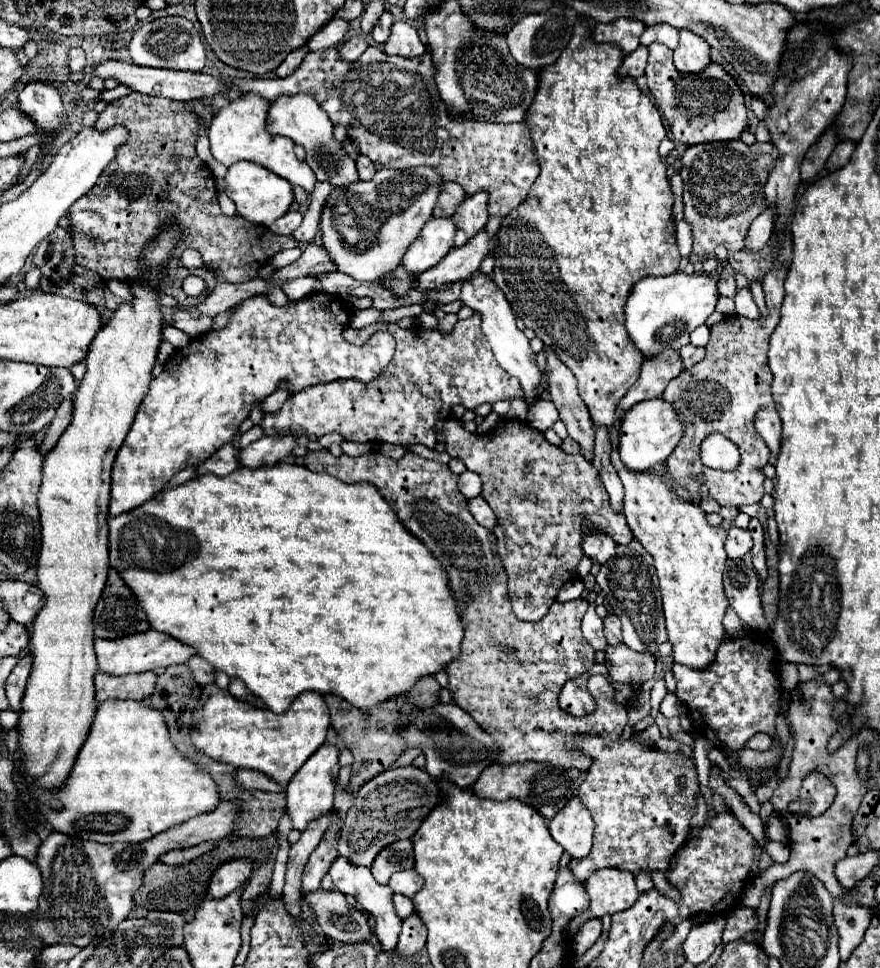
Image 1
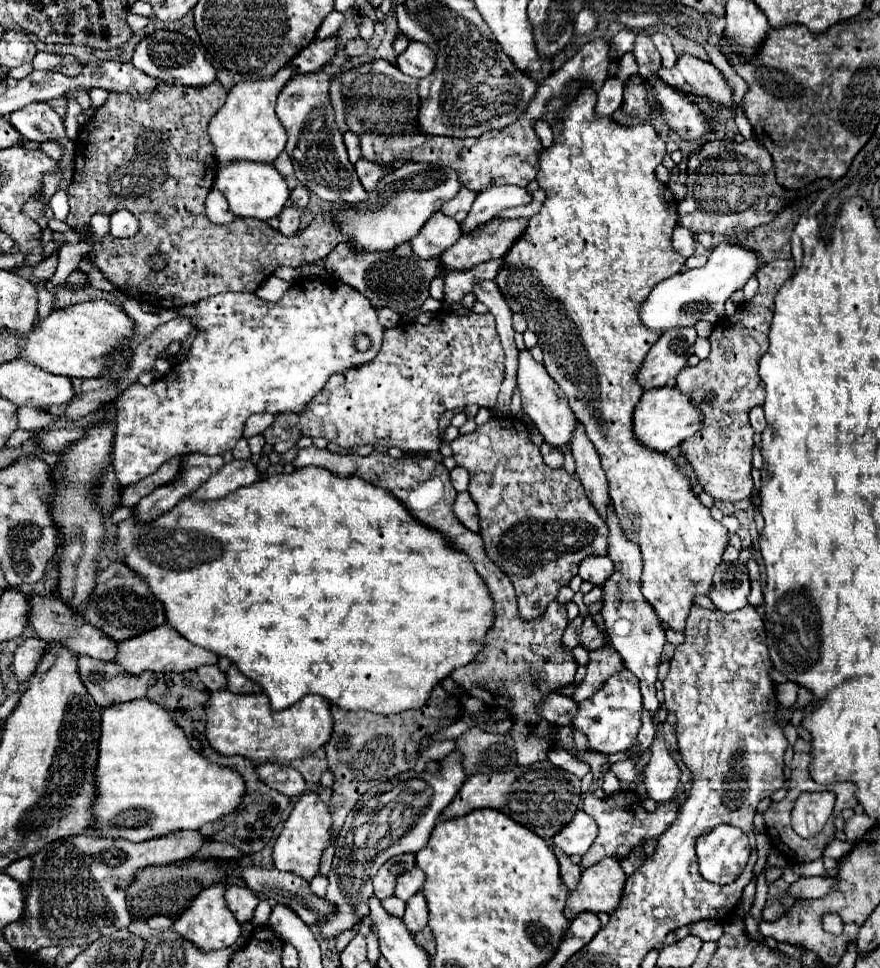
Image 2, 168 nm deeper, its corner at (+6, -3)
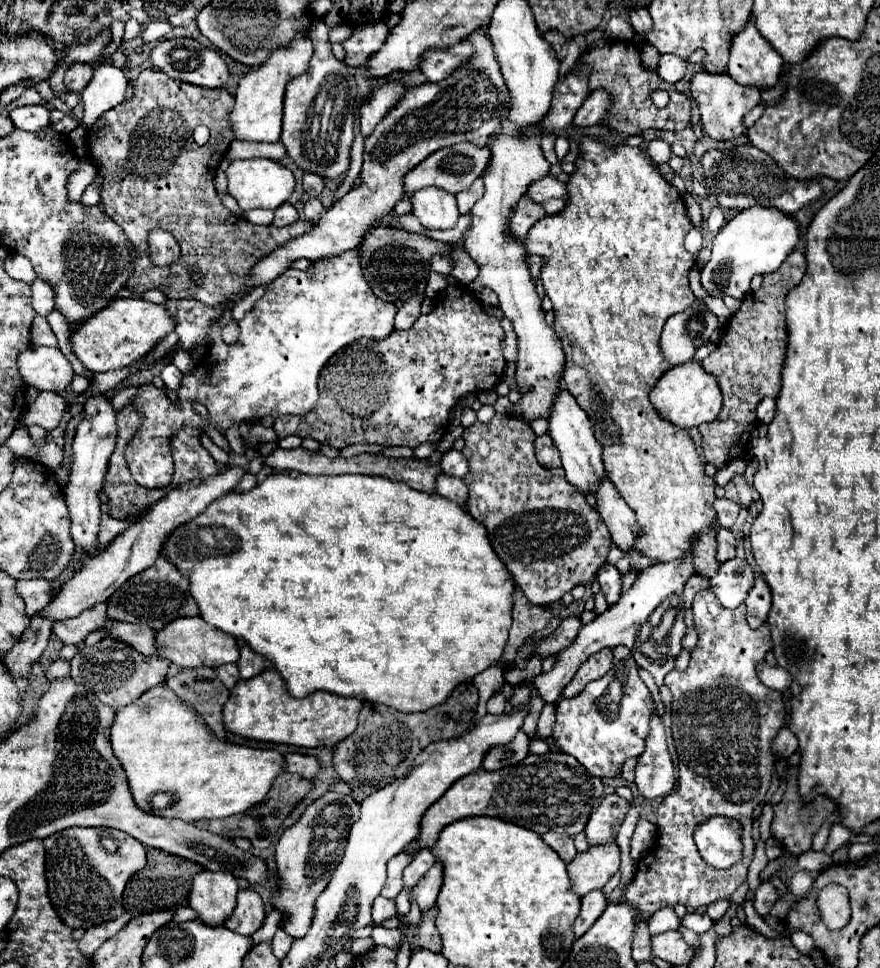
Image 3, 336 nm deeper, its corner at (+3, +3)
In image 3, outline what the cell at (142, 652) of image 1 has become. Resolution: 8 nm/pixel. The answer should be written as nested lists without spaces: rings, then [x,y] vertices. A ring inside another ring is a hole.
[[[200,616],[194,618],[178,618],[172,620],[168,626],[164,626],[158,632],[156,646],[162,658],[168,658],[172,664],[178,664],[182,668],[198,668],[198,666],[212,666],[218,668],[228,662],[238,662],[240,650],[234,636],[226,632],[218,632],[212,624],[206,624]]]

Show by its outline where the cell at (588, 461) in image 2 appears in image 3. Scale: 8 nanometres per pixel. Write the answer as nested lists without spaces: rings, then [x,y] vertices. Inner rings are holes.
[[[604,478],[598,486],[596,504],[600,518],[610,530],[612,542],[622,550],[622,554],[634,550],[634,536],[638,536],[638,522],[634,510],[622,500],[622,496],[608,478]]]

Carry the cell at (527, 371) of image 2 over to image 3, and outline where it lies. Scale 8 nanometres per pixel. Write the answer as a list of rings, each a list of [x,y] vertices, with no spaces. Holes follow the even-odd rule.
[[[564,390],[558,394],[558,400],[554,404],[554,410],[550,412],[548,422],[550,422],[550,436],[562,456],[562,468],[566,470],[566,480],[574,484],[584,496],[596,494],[598,484],[602,482],[602,478],[606,478],[606,472],[602,462],[602,444],[594,438],[594,428],[588,414],[578,406],[574,396]]]

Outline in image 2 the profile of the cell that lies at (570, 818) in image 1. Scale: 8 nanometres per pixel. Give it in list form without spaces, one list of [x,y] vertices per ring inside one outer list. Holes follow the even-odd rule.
[[[577,810],[575,818],[571,818],[571,822],[559,834],[555,834],[553,846],[569,856],[571,854],[583,856],[595,838],[597,838],[595,820],[585,810]]]

